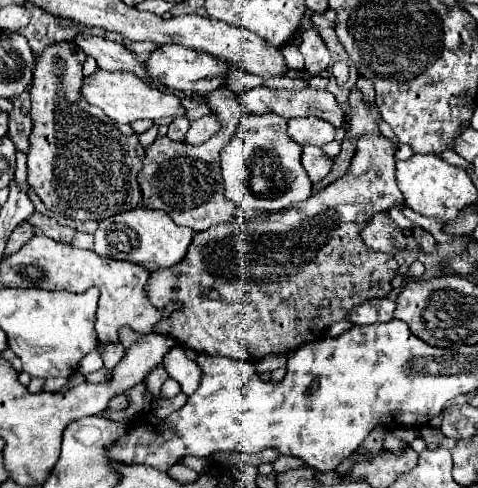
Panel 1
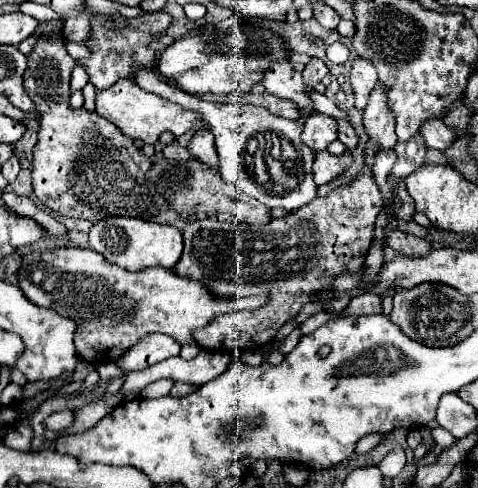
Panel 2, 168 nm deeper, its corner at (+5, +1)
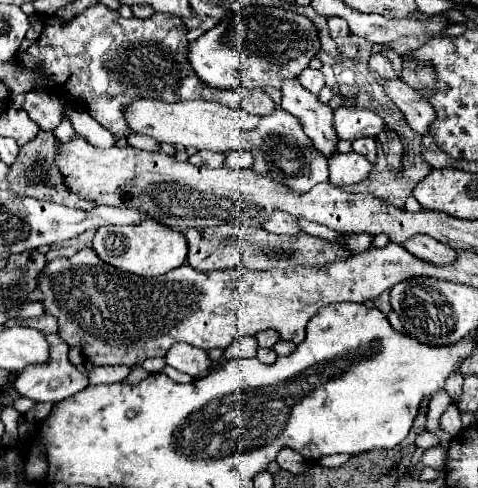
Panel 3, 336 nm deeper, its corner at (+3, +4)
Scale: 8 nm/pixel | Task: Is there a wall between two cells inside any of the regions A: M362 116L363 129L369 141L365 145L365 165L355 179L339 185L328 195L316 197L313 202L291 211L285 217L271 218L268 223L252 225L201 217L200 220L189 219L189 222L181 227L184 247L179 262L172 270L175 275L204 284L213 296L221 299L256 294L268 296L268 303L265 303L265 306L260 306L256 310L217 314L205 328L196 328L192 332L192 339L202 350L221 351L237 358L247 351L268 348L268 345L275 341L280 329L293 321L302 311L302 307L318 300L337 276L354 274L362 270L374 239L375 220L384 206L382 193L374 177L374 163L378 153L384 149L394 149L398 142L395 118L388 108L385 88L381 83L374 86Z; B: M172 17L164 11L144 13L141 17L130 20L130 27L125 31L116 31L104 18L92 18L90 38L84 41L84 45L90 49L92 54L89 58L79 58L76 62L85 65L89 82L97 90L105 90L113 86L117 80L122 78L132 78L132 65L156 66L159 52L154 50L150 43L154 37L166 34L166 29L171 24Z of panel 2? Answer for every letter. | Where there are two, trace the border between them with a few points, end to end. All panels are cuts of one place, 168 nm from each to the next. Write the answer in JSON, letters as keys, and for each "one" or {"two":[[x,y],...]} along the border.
{"A":"one","B":"one"}

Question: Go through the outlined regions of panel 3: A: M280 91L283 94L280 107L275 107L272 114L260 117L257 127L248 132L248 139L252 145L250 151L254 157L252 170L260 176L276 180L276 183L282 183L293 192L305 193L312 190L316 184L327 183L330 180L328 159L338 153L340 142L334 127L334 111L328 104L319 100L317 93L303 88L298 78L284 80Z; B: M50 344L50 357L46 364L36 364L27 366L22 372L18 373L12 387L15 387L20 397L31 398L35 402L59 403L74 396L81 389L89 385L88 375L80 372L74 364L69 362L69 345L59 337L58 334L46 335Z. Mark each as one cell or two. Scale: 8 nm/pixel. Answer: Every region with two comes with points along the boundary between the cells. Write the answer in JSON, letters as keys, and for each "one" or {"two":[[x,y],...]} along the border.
{"A":{"two":[[280,107],[283,107],[298,121],[302,131],[312,145],[327,159]]},"B":"one"}

